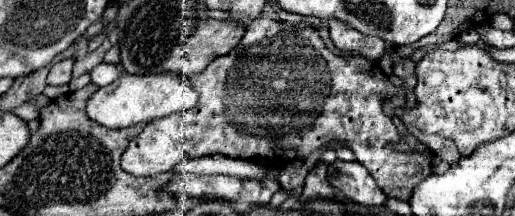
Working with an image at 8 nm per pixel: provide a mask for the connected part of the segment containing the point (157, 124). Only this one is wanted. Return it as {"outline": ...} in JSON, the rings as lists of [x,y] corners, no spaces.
{"outline":[[[260,16],[260,20],[252,20],[252,24],[248,24],[244,38],[228,56],[212,60],[204,72],[194,74],[188,80],[200,94],[198,106],[150,122],[142,134],[128,144],[122,156],[122,168],[126,172],[134,176],[154,176],[168,172],[190,158],[214,152],[238,156],[250,148],[256,150],[256,158],[280,160],[280,156],[288,156],[288,140],[300,140],[300,146],[306,146],[304,152],[316,150],[330,140],[342,140],[350,150],[354,150],[356,160],[368,168],[378,186],[390,198],[408,200],[414,186],[428,174],[430,150],[412,134],[400,136],[394,122],[382,112],[382,100],[396,94],[388,76],[384,76],[384,72],[366,58],[340,58],[332,54],[312,28],[288,26],[286,22]]]}

